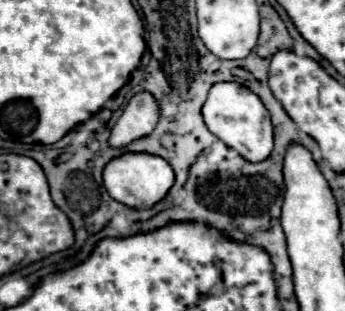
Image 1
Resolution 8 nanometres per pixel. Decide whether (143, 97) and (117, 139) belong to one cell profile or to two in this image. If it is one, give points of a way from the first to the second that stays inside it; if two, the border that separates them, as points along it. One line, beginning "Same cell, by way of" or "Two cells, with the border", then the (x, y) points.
Same cell, by way of (128, 117)

